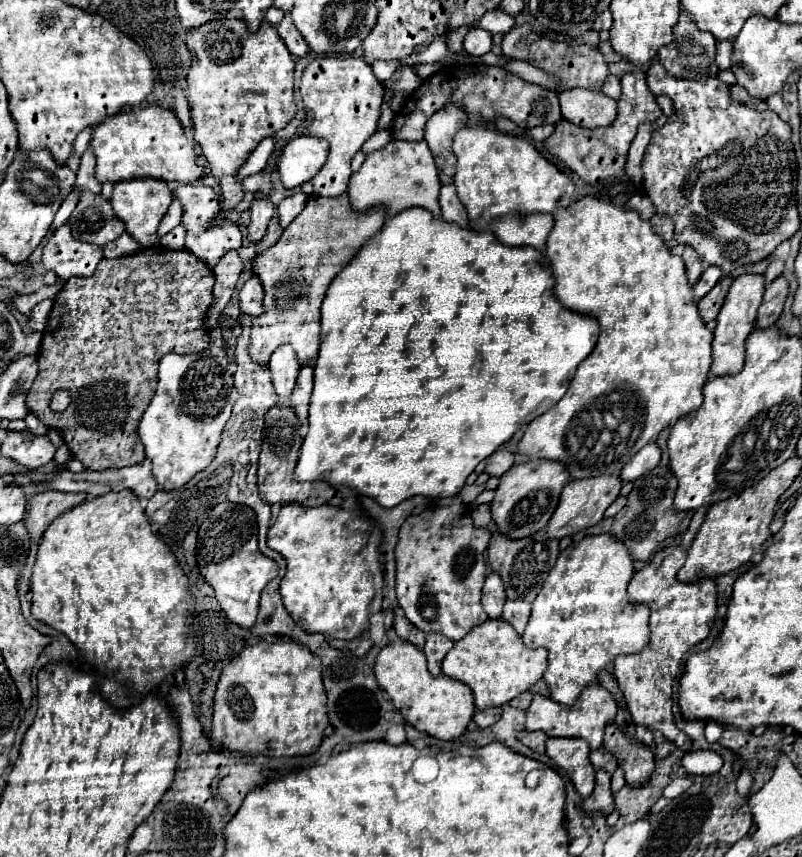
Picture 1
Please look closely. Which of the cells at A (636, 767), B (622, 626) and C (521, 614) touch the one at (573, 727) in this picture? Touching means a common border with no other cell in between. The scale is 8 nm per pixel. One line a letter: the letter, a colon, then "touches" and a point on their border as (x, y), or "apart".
A: touches (604, 730)
B: touches (576, 697)
C: apart

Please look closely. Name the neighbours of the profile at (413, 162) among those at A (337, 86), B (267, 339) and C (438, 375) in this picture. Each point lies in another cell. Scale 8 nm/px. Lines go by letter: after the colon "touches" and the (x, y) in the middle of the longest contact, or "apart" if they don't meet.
A: touches (348, 182)
B: touches (368, 209)
C: touches (416, 206)

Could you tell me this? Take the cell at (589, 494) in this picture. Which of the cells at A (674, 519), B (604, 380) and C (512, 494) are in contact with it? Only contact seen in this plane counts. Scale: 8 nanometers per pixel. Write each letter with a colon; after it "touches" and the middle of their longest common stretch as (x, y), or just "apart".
A: touches (594, 525)
B: touches (595, 475)
C: touches (557, 503)

